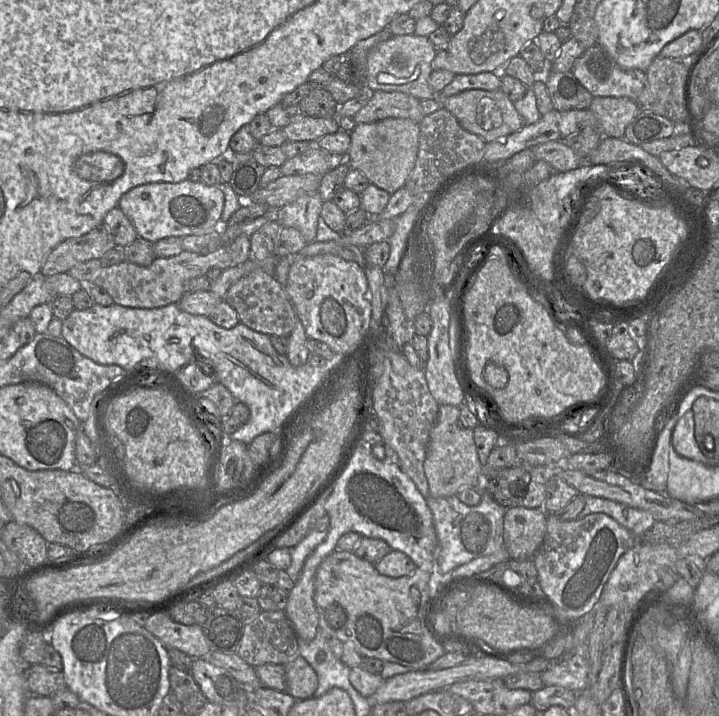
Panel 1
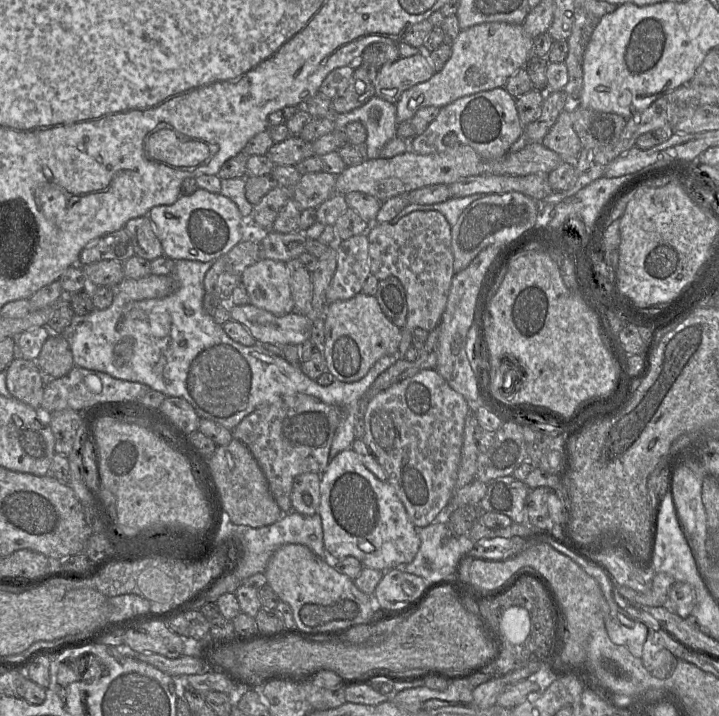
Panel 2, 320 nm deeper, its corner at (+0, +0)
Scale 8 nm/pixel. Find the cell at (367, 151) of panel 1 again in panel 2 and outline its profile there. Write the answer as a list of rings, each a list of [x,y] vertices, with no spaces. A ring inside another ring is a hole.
[[[488,22],[461,30],[451,45],[451,56],[444,67],[429,80],[402,93],[395,105],[398,124],[411,120],[420,108],[442,108],[461,97],[505,87],[508,79],[533,56],[533,44],[534,39],[518,24]]]

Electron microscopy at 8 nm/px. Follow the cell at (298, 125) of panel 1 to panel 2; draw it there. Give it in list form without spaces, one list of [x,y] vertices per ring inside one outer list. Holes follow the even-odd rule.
[[[291,135],[282,142],[274,143],[266,155],[274,165],[296,166],[314,155],[313,144],[303,140],[300,135]]]

